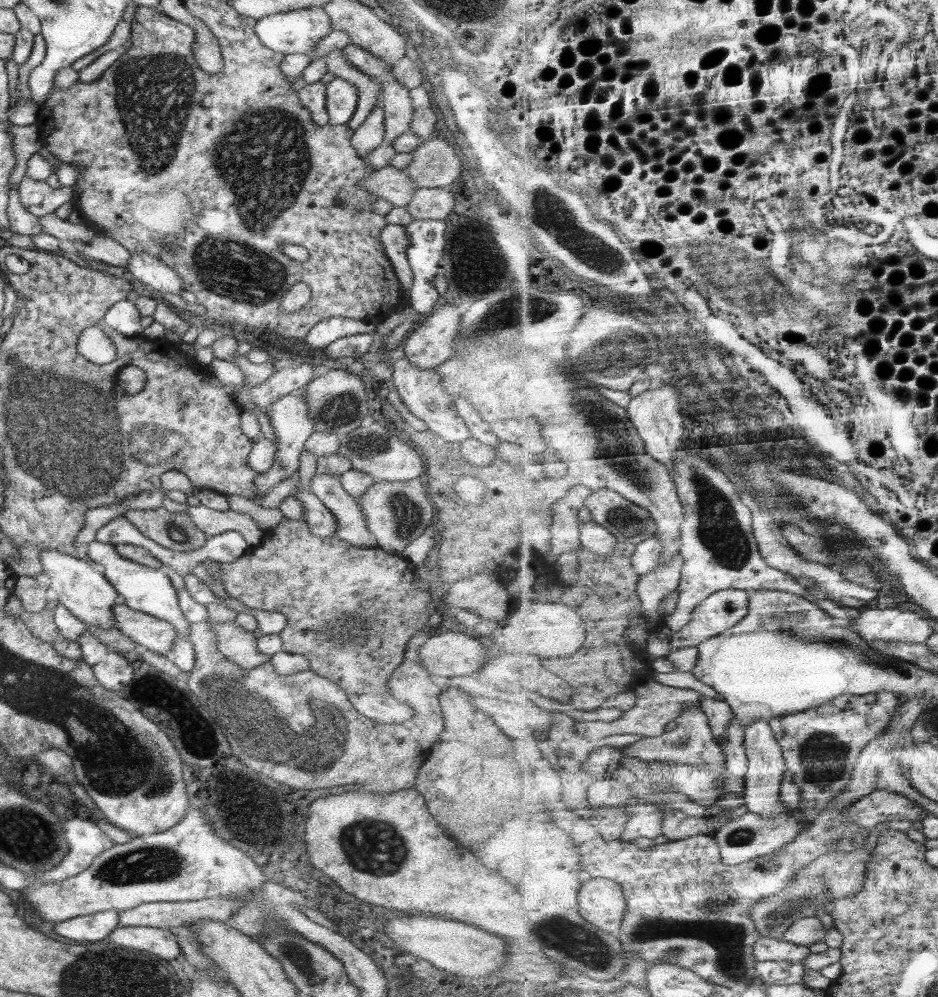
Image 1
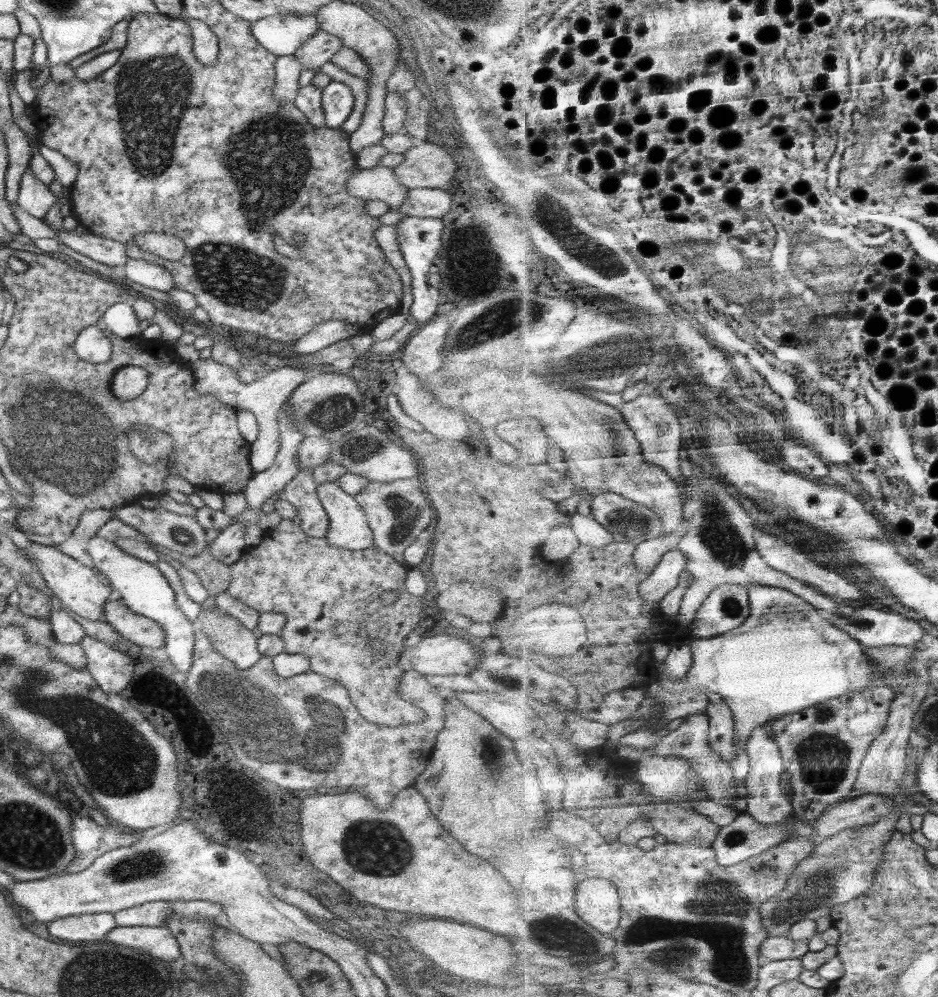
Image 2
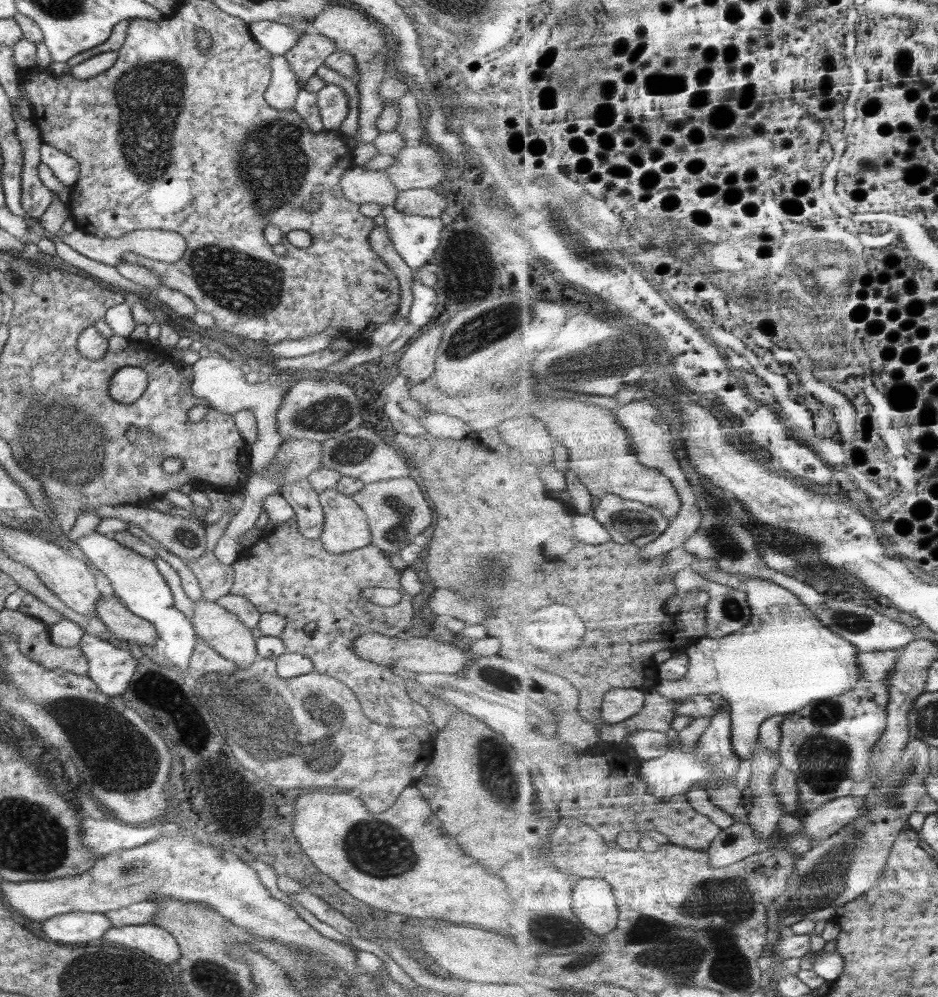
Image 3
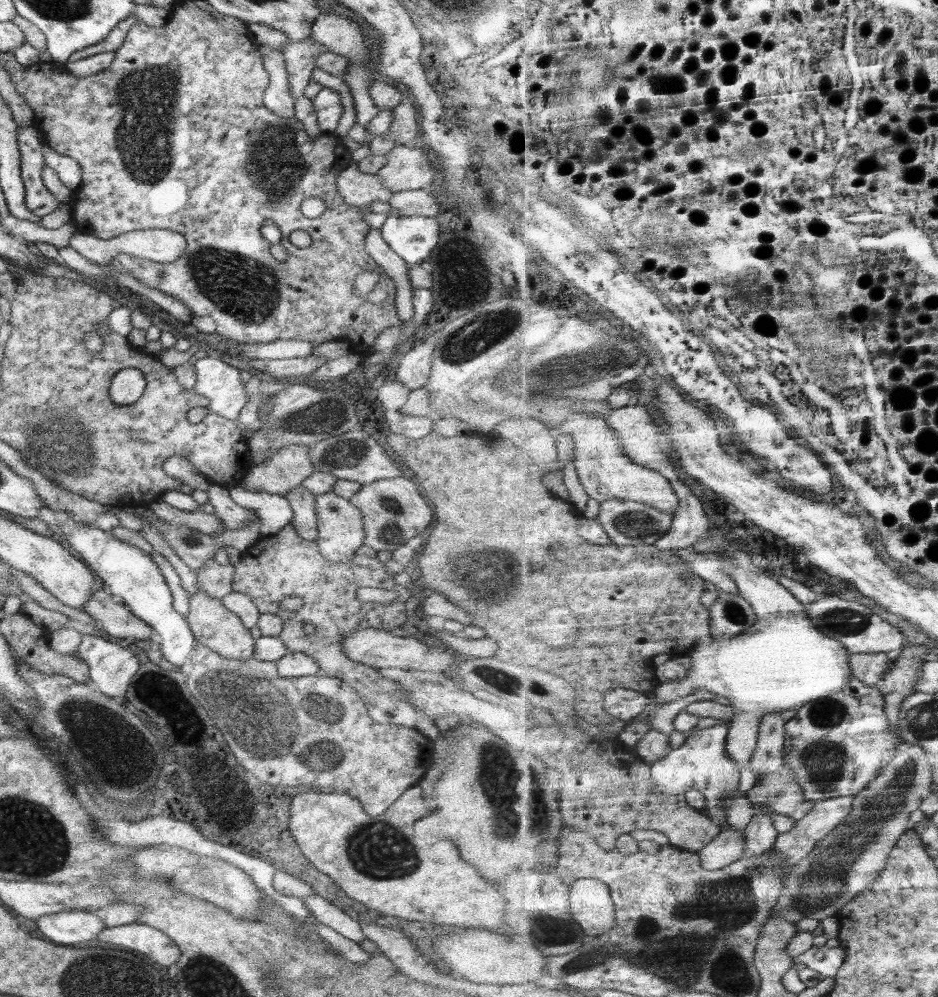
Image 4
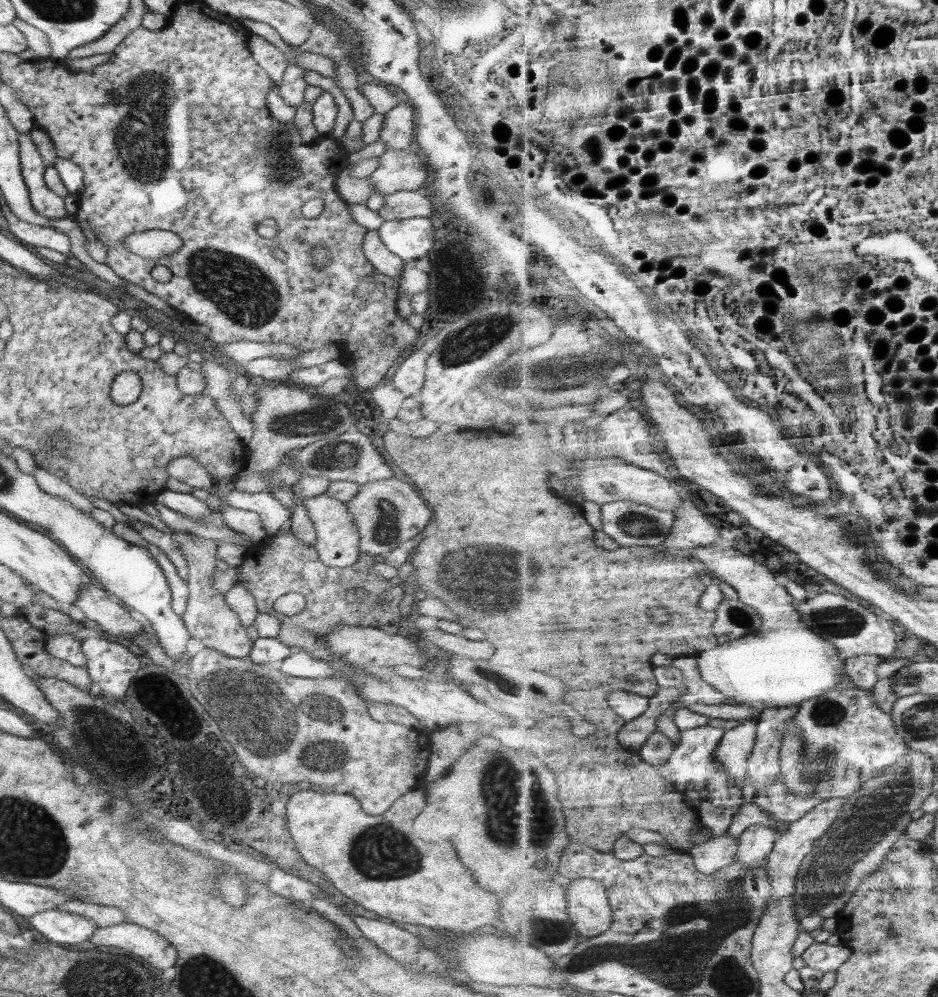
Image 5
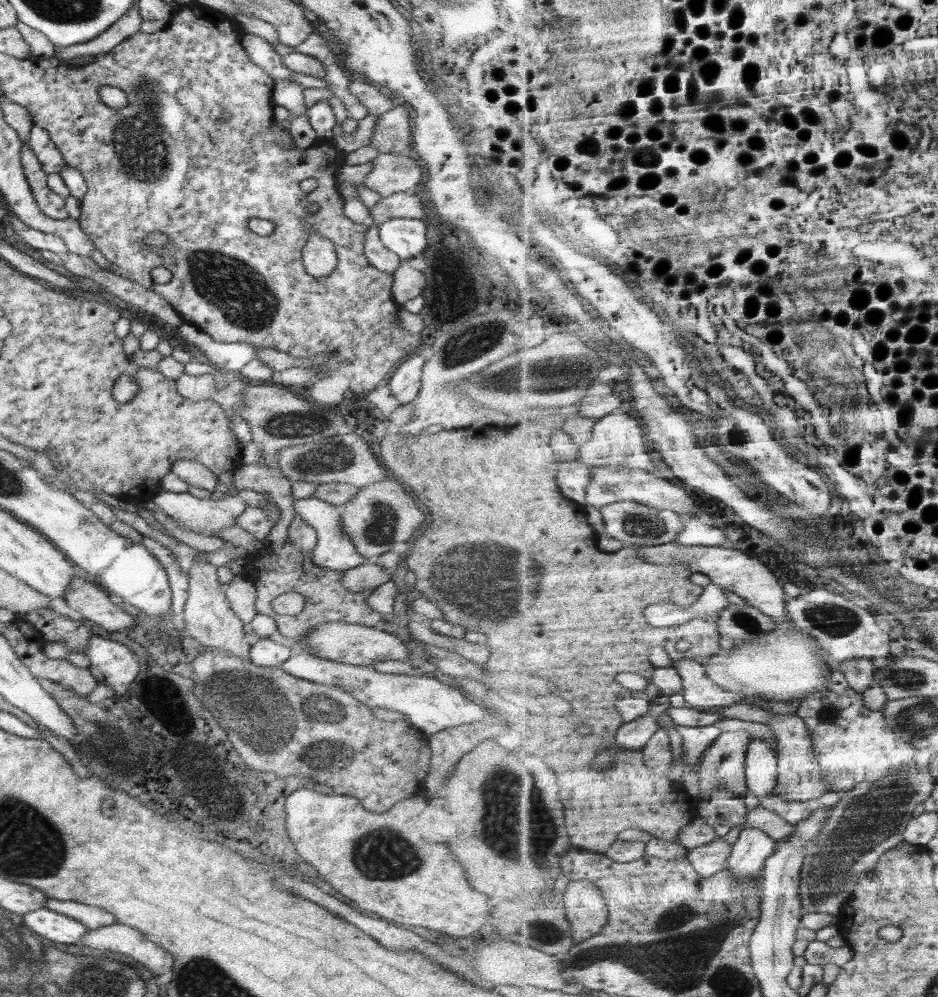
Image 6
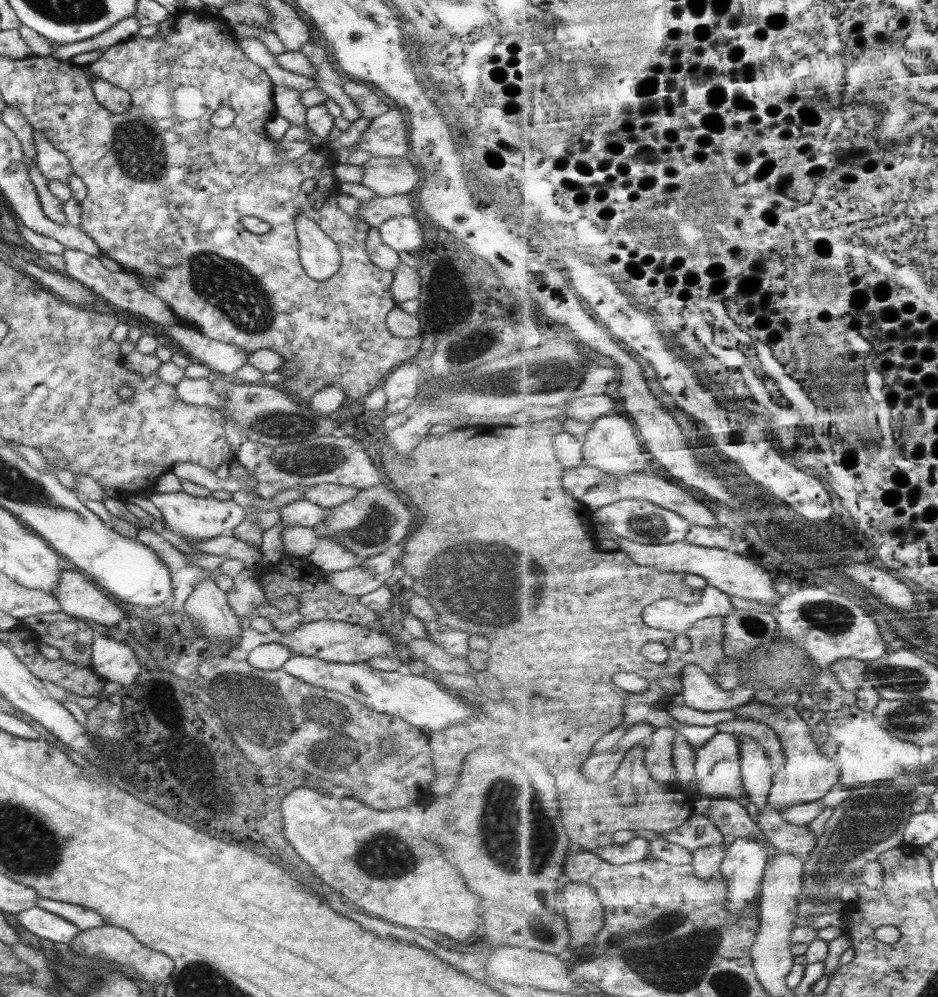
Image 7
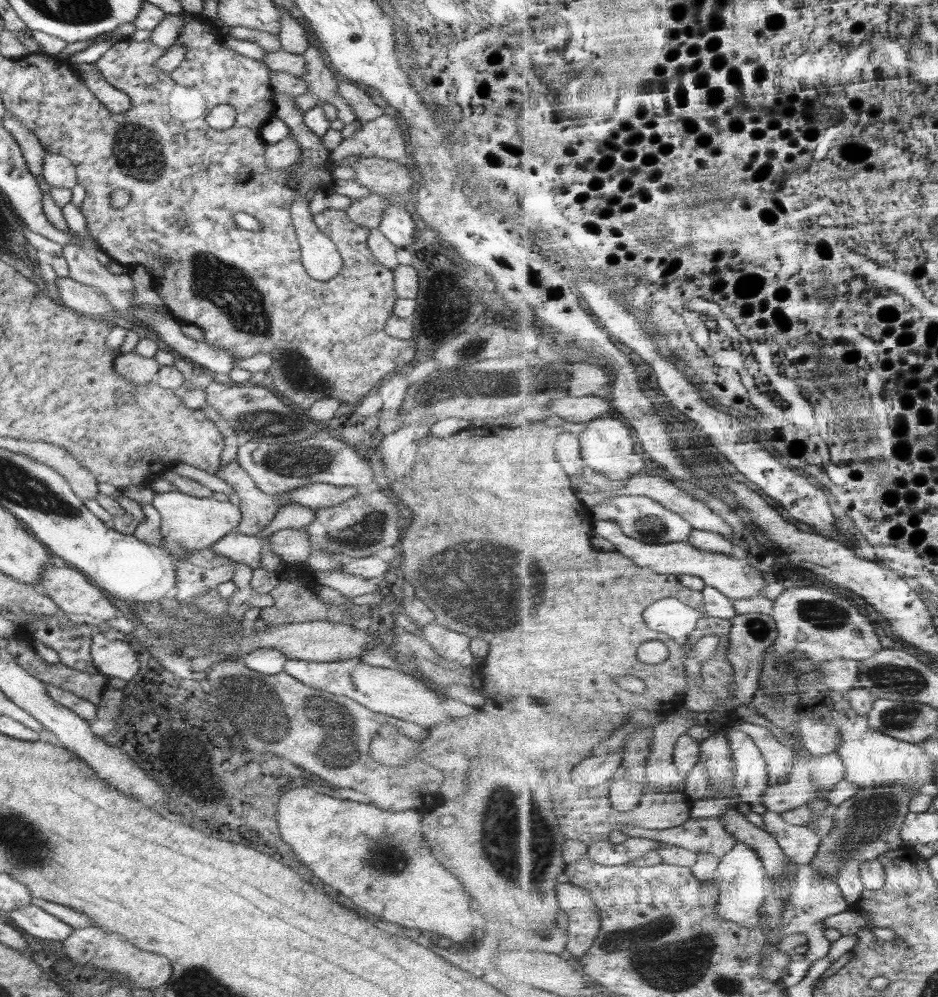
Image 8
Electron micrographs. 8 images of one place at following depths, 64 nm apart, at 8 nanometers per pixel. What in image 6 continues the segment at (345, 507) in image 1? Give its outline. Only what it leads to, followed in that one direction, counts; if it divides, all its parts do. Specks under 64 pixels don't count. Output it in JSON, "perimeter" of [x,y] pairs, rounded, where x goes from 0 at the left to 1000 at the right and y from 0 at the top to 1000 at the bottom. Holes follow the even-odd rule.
{"perimeter":[[[337,498],[318,499],[314,501],[312,511],[322,523],[326,524],[329,528],[337,531],[338,545],[334,550],[334,563],[345,570],[352,572],[372,573],[380,570],[393,562],[387,559],[373,542],[373,539],[366,532],[367,525],[365,525],[365,516],[362,513],[364,508],[345,504]]]}

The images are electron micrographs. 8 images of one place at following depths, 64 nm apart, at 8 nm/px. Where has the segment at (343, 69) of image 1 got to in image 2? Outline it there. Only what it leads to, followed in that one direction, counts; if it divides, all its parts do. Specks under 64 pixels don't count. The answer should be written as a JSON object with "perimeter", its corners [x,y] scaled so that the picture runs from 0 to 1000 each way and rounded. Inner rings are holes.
{"perimeter":[[[353,60],[348,62],[348,64],[344,64],[340,72],[349,74],[354,81],[366,82],[375,89],[375,94],[378,98],[377,106],[373,116],[371,116],[364,126],[369,132],[372,132],[372,134],[375,135],[386,122],[386,115],[388,114],[391,103],[391,90],[393,89],[391,79],[377,76],[376,74],[360,68],[360,66],[357,65],[357,62],[354,62]]]}

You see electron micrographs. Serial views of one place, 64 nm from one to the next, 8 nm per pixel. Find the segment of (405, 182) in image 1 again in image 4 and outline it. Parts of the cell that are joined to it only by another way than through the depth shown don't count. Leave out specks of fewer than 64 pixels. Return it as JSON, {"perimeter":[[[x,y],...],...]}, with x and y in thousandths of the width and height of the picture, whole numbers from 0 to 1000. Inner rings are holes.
{"perimeter":[[[377,160],[368,170],[365,170],[358,185],[362,197],[369,202],[369,205],[383,209],[394,207],[401,202],[412,204],[419,196],[402,174],[384,173]]]}

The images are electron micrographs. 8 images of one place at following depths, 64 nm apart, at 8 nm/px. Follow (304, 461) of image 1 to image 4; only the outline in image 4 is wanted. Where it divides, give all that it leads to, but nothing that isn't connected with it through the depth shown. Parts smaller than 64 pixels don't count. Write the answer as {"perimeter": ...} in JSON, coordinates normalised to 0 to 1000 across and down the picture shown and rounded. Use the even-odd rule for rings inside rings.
{"perimeter":[[[321,485],[308,491],[304,497],[312,512],[311,527],[324,542],[339,540],[339,519],[336,513],[336,496]]]}

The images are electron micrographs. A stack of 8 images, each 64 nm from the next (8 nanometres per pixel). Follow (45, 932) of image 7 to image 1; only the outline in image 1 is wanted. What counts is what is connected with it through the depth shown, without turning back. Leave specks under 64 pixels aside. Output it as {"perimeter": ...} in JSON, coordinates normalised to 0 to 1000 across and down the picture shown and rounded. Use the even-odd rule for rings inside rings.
{"perimeter":[[[111,913],[92,919],[82,919],[57,927],[58,935],[77,943],[104,945],[115,941],[116,937],[128,929],[128,914]]]}

